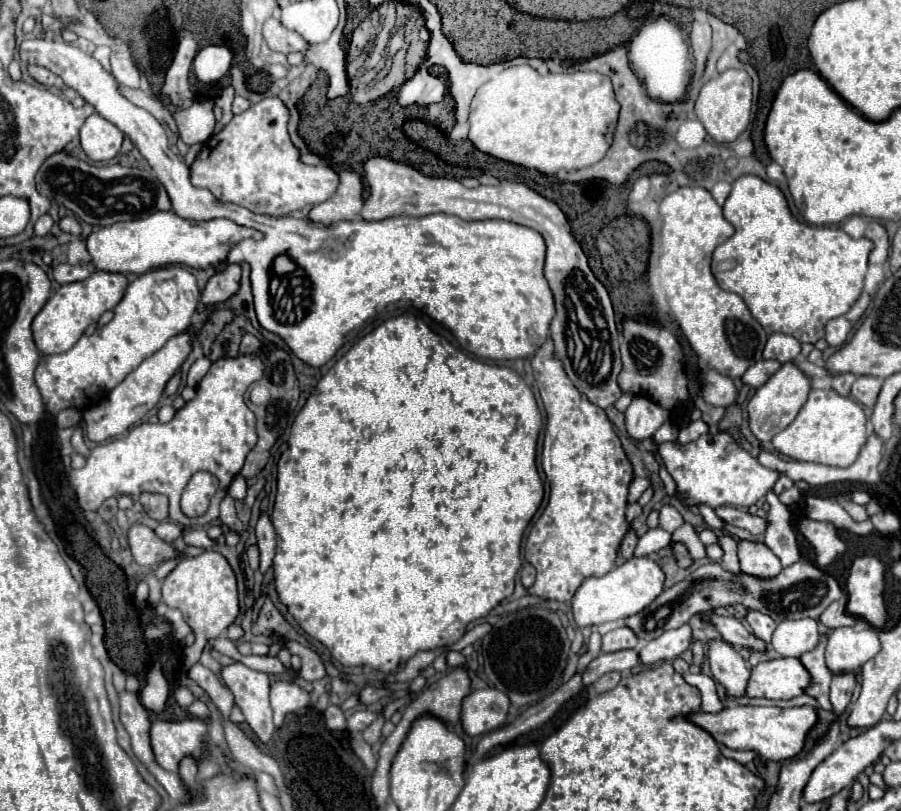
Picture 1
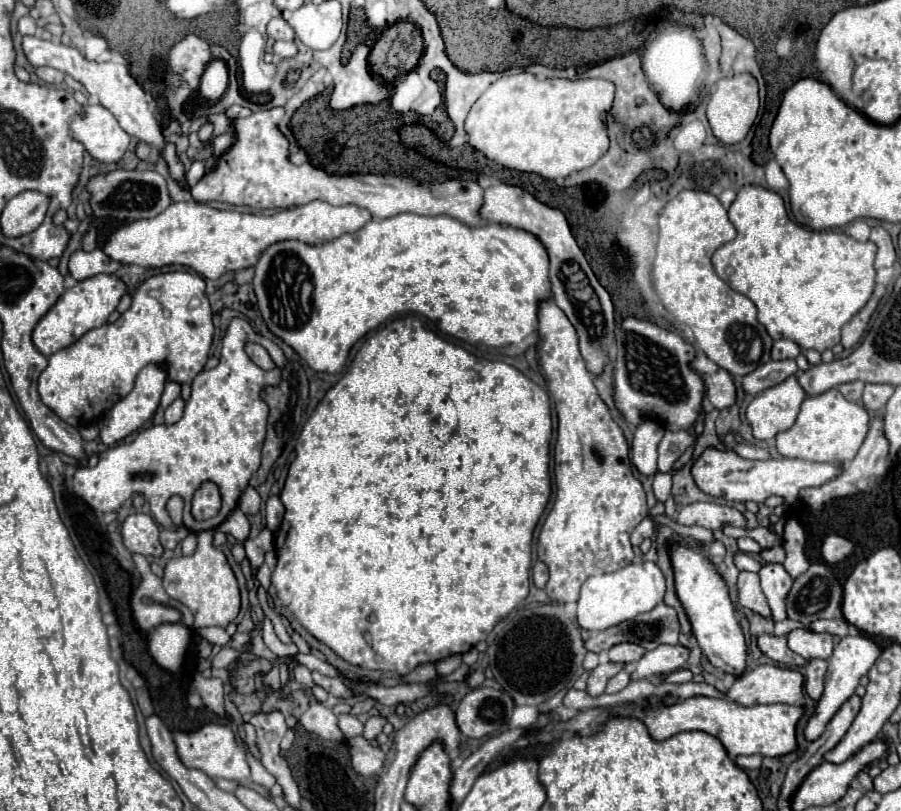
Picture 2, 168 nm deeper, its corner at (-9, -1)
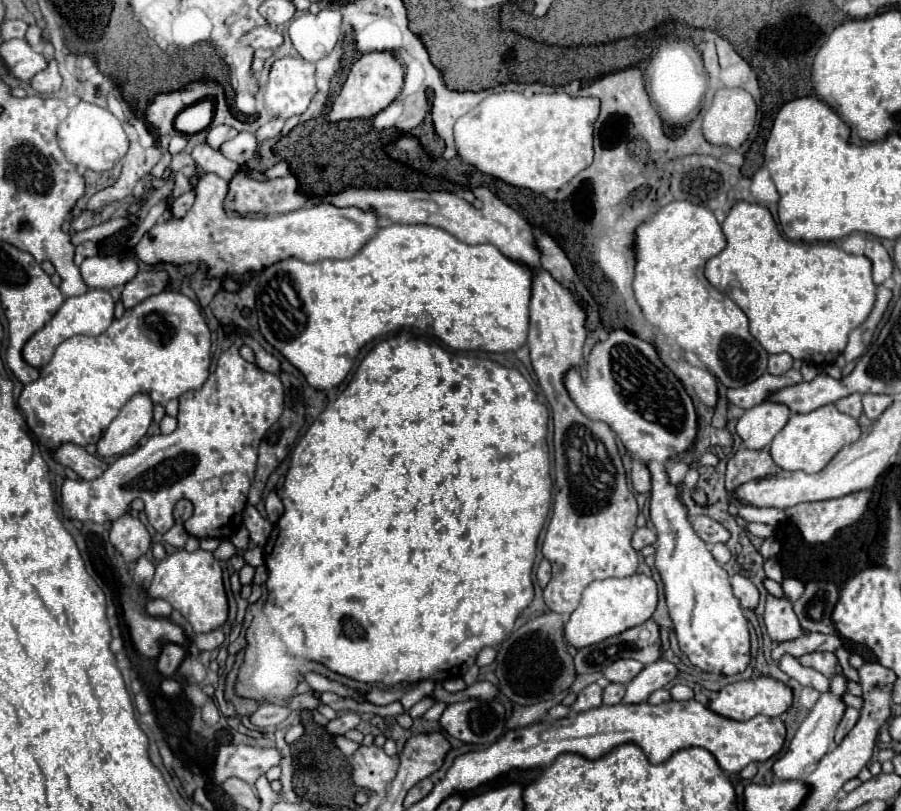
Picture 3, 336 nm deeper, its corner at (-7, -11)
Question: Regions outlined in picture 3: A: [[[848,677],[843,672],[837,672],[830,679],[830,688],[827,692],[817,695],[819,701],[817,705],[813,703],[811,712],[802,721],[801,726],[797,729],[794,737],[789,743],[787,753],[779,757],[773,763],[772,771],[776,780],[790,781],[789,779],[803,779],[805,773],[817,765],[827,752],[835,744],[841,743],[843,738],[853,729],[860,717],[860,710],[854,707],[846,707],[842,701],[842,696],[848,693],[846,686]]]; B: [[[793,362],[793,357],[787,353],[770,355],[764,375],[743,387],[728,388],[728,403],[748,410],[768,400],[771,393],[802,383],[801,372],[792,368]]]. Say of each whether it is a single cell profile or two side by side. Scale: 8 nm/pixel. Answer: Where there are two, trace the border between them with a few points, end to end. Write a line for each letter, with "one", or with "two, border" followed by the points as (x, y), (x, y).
A: two, border (846, 707), (835, 729), (833, 738), (835, 743)
B: two, border (792, 368), (781, 374), (767, 372)

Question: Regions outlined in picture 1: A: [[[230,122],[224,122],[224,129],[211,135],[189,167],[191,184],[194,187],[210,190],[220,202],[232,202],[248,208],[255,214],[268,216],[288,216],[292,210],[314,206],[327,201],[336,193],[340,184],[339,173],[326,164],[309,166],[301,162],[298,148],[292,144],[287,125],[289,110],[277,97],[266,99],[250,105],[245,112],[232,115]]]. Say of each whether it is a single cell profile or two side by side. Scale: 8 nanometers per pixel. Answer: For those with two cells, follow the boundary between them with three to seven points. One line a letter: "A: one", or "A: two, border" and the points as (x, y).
A: one

